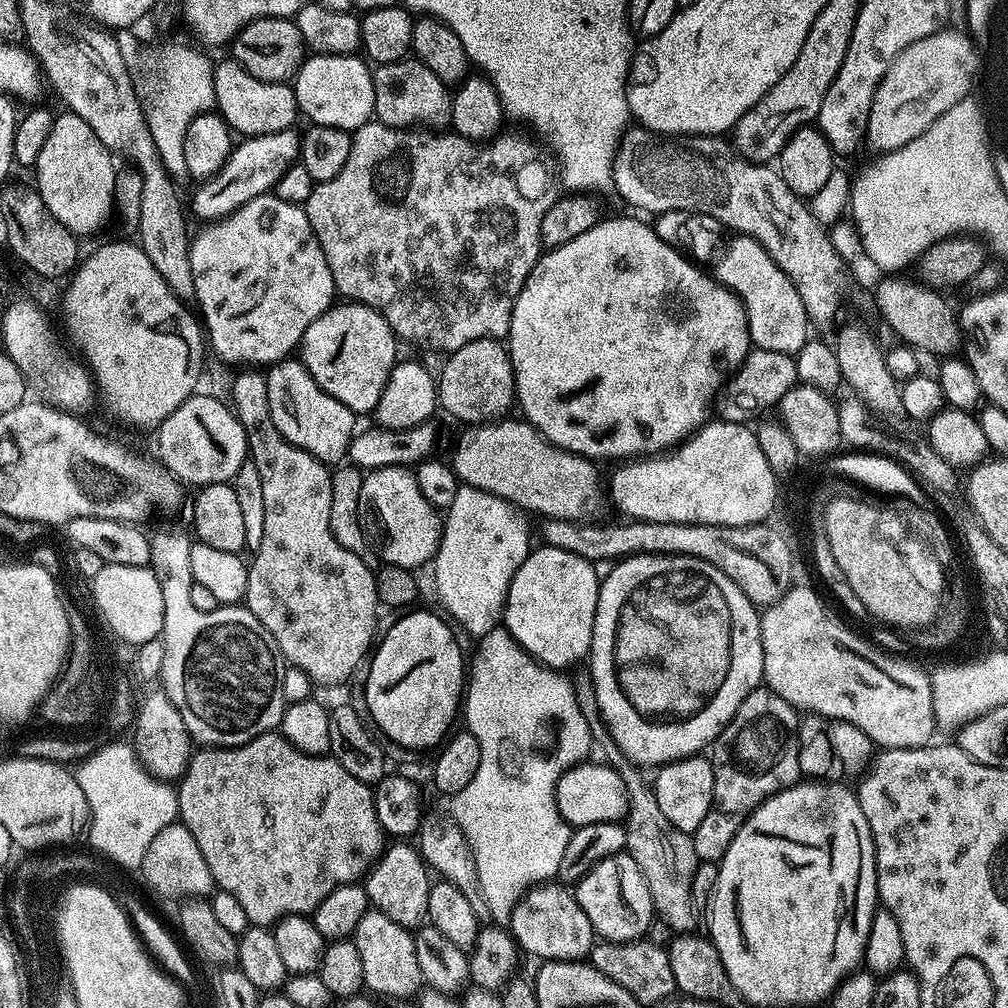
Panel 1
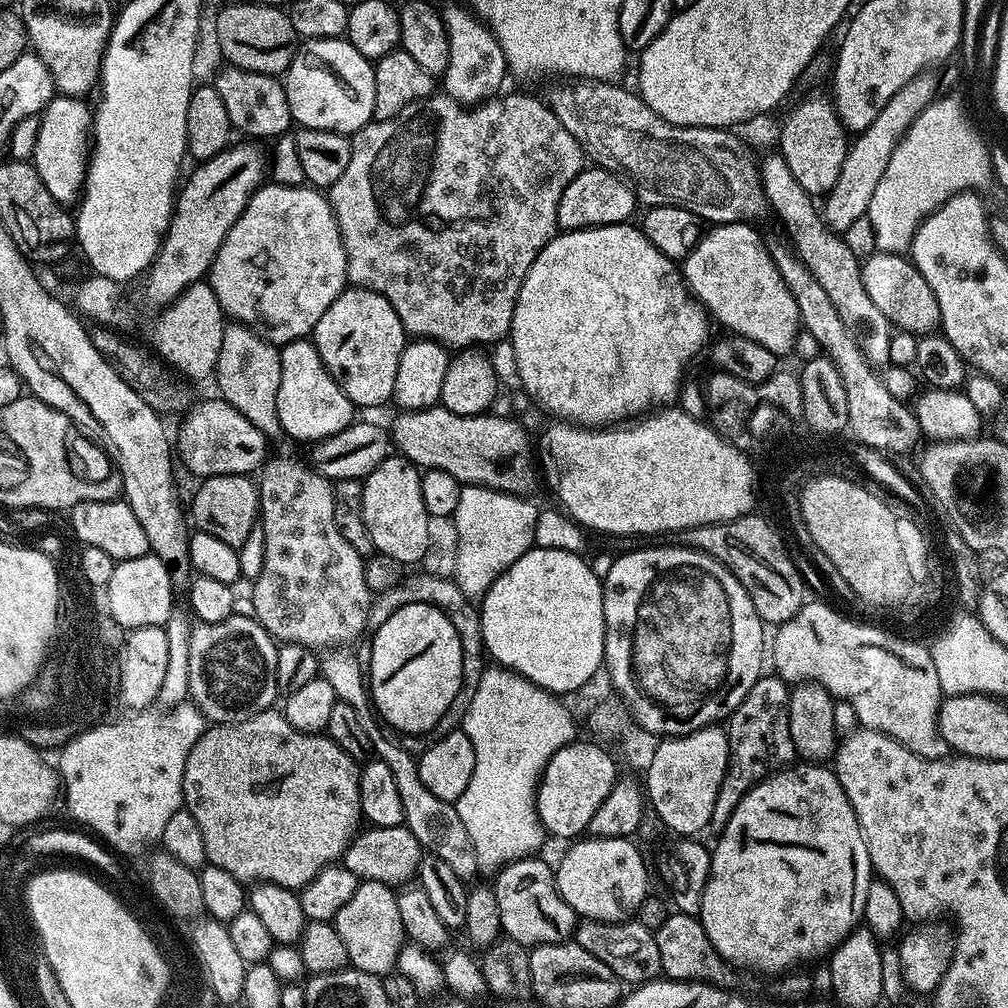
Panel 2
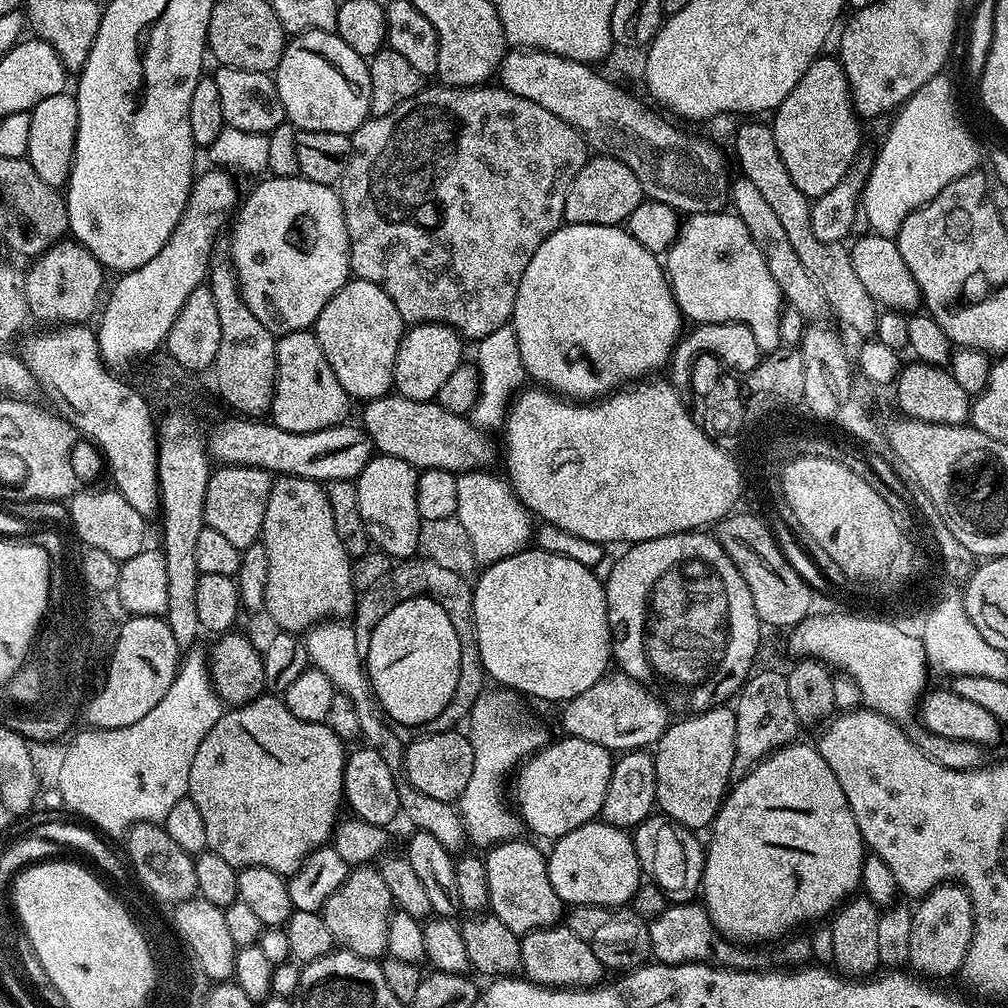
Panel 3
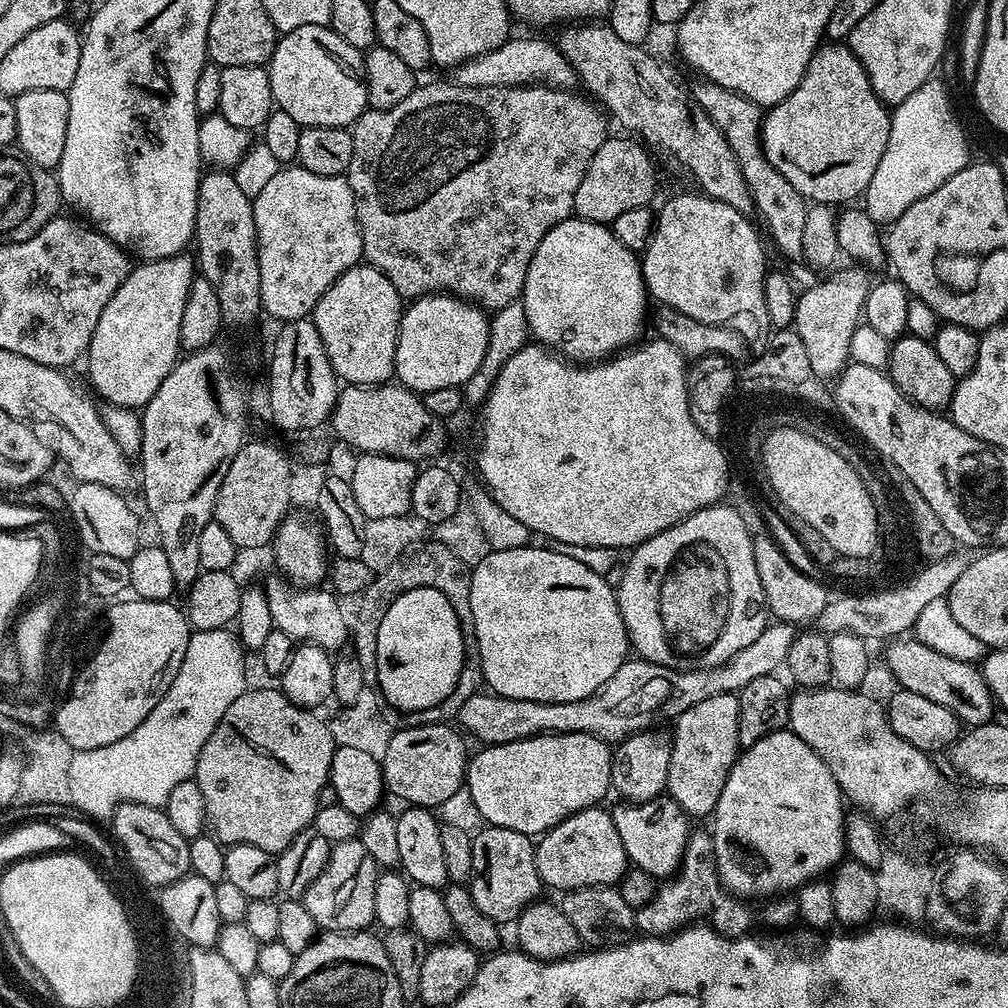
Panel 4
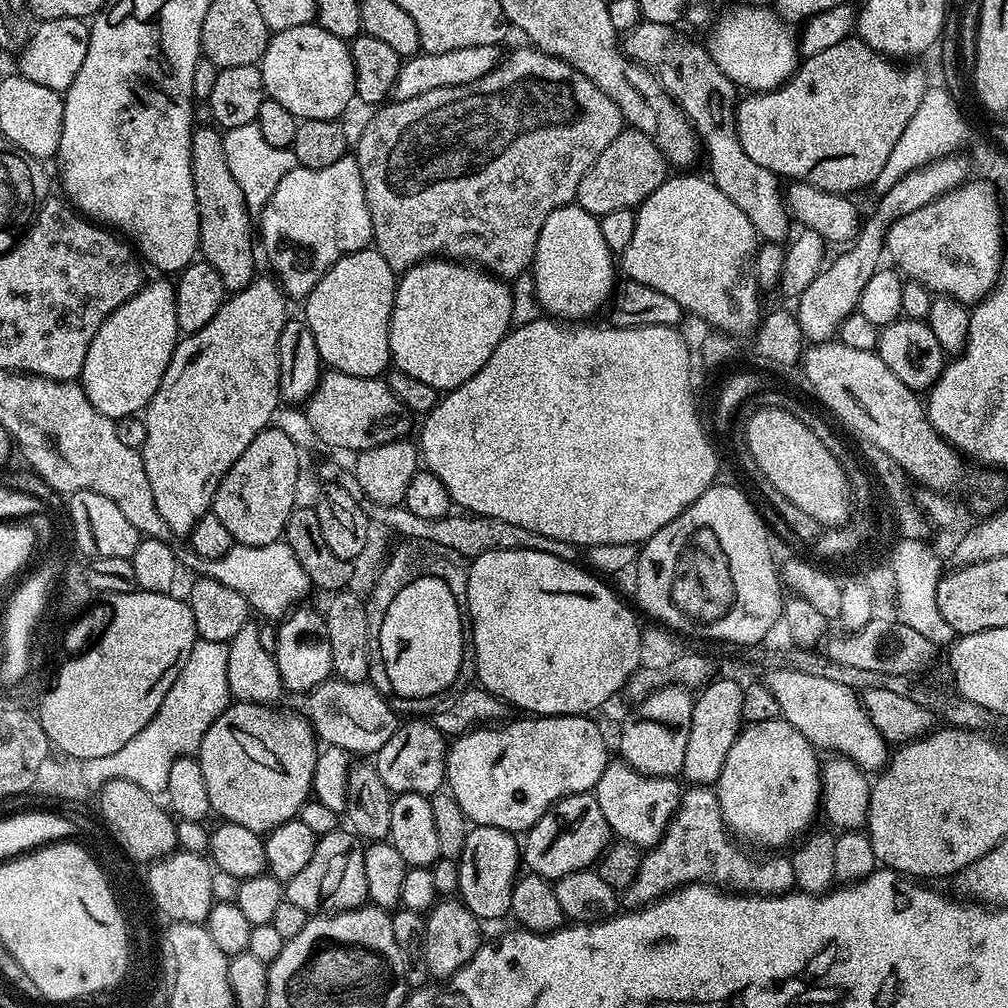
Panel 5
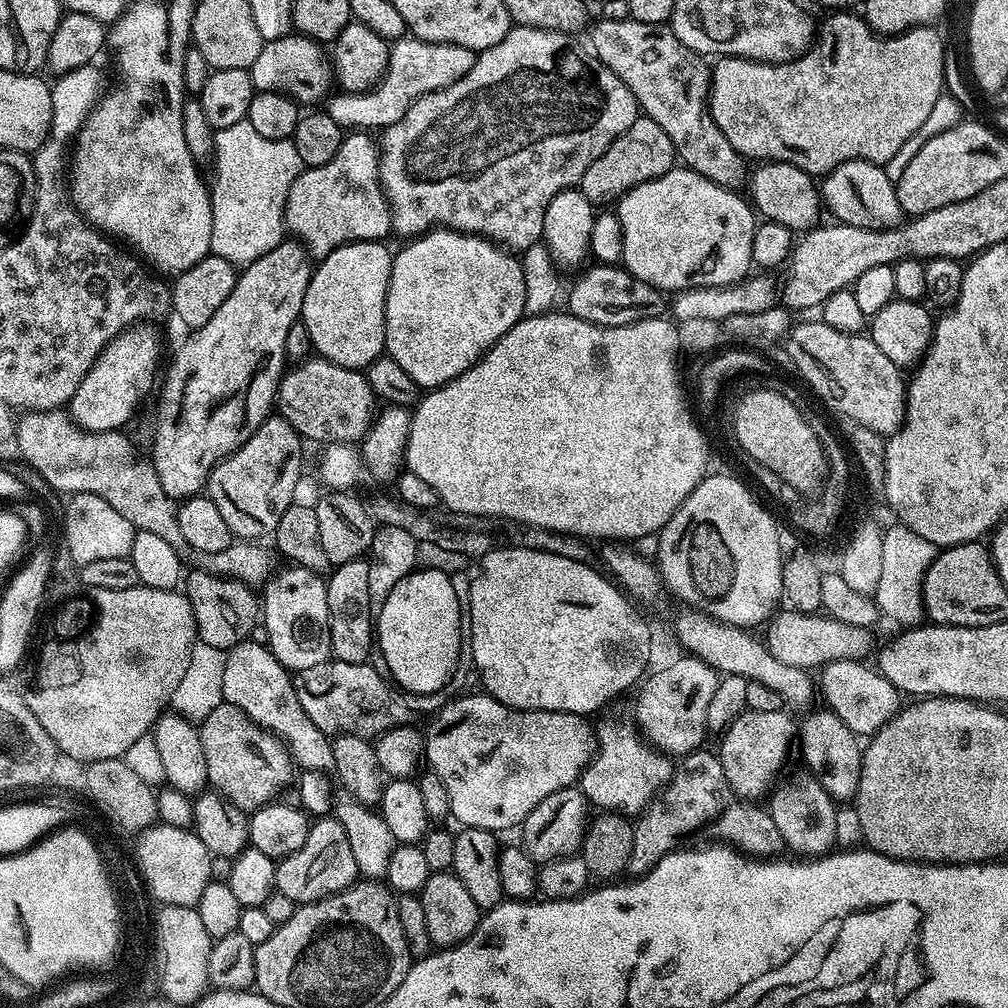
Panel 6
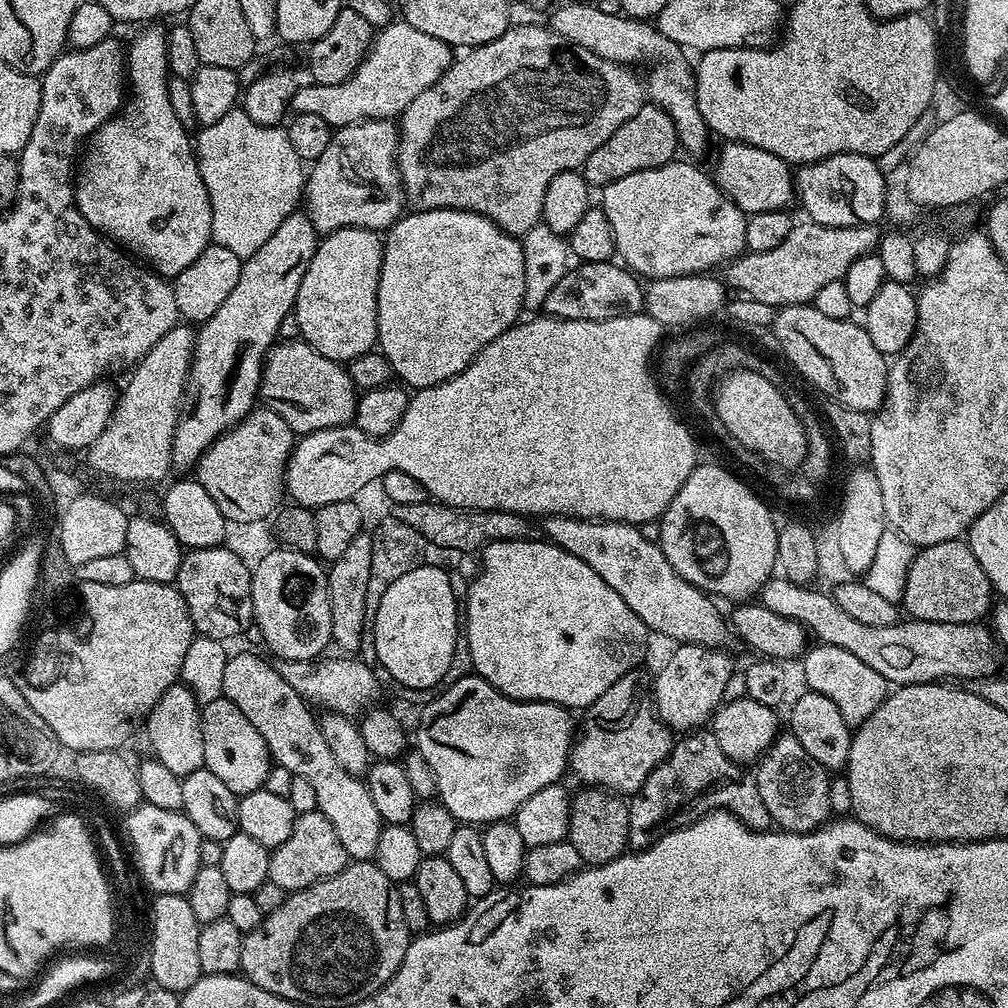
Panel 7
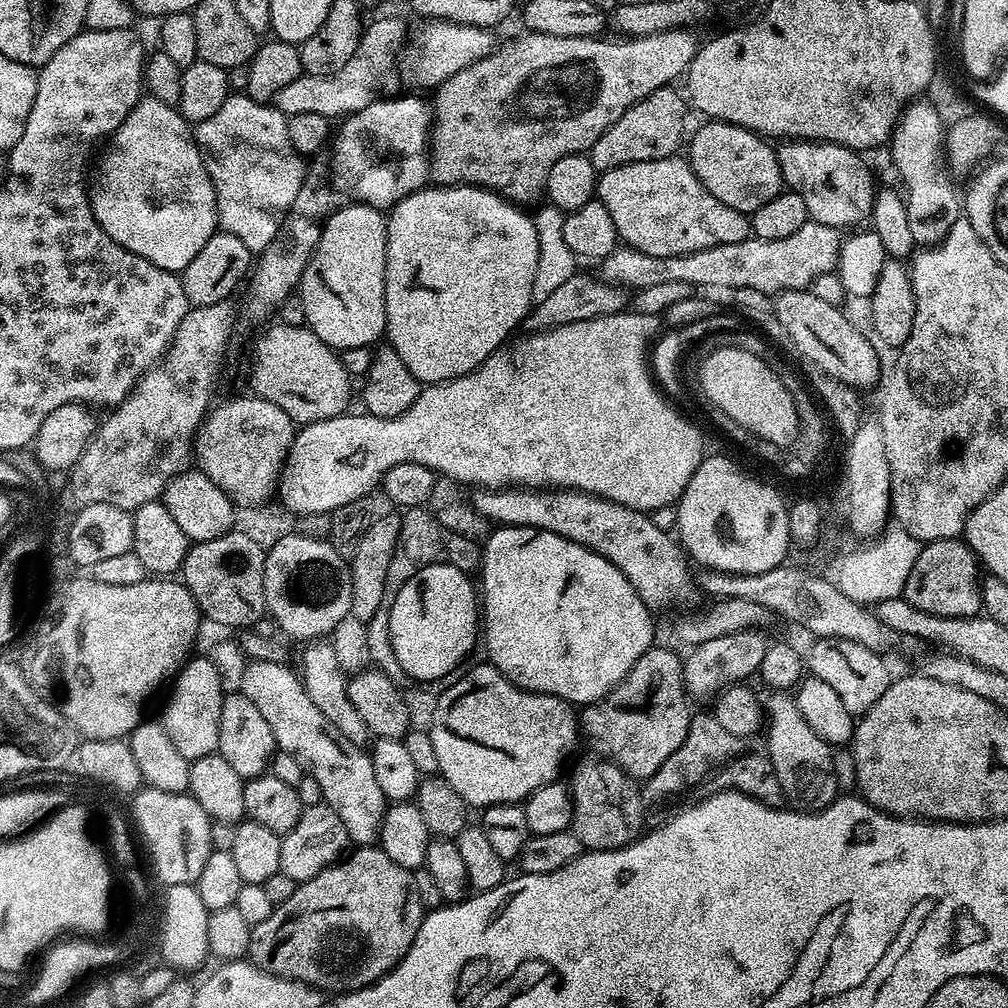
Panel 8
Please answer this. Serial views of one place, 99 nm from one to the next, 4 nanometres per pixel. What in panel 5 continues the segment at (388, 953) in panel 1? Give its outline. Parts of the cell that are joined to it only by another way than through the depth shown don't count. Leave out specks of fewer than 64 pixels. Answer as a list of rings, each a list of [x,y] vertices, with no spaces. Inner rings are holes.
[[[335,830],[319,837],[310,862],[286,882],[286,898],[308,914],[331,914],[359,908],[368,900],[365,845],[351,830]]]

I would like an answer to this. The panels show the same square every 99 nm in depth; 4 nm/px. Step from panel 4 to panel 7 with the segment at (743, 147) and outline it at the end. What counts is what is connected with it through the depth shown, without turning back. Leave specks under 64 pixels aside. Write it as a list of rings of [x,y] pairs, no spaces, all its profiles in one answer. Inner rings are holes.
[[[595,3],[588,4],[564,4],[561,8],[553,7],[551,9],[552,17],[546,20],[547,27],[557,32],[562,38],[566,38],[570,42],[574,42],[578,46],[586,46],[586,50],[590,50],[594,54],[598,54],[602,58],[606,58],[615,64],[625,66],[637,66],[636,64],[656,64],[656,69],[649,76],[646,76],[646,96],[651,103],[660,107],[664,112],[668,113],[668,117],[674,122],[676,127],[676,138],[681,149],[684,148],[692,156],[700,156],[708,148],[708,139],[710,133],[704,124],[704,120],[700,116],[698,110],[698,102],[696,101],[696,74],[691,63],[687,64],[680,55],[682,49],[680,45],[670,42],[670,38],[666,38],[666,34],[659,32],[653,23],[643,20],[631,20],[629,16],[614,14],[605,14],[603,10],[598,10]]]

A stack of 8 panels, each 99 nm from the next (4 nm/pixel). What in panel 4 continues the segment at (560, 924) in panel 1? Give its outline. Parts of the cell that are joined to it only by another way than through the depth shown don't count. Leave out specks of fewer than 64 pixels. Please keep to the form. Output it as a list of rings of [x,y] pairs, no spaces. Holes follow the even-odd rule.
[[[484,826],[481,829],[481,832],[477,831],[472,838],[474,866],[472,867],[470,887],[474,906],[478,906],[478,910],[482,910],[482,914],[486,914],[486,918],[495,920],[497,924],[501,926],[511,925],[522,914],[522,910],[541,895],[542,881],[536,865],[536,845],[533,837],[518,834],[518,830],[506,830],[491,826]]]

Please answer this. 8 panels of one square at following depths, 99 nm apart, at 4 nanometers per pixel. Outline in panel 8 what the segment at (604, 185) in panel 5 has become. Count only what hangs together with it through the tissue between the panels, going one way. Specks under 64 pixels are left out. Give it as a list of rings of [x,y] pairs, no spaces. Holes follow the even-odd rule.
[[[665,86],[654,90],[654,94],[650,94],[646,98],[642,98],[634,106],[630,106],[630,110],[626,110],[626,114],[622,114],[622,118],[618,118],[618,122],[614,122],[602,134],[602,138],[598,138],[598,142],[594,142],[594,146],[589,148],[587,155],[592,159],[597,173],[609,172],[618,166],[626,166],[634,162],[654,162],[655,160],[664,160],[667,156],[676,156],[678,150],[676,147],[685,139],[684,136],[684,108],[686,109],[686,100],[683,95],[680,96],[675,92],[675,87]]]

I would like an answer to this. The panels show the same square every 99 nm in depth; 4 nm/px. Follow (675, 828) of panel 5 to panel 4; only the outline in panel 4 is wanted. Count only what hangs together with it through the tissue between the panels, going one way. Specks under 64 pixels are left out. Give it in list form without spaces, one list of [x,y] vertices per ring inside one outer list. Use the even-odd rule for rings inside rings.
[[[693,831],[689,835],[684,857],[676,869],[675,876],[657,887],[654,898],[650,898],[646,906],[635,909],[634,924],[643,935],[667,938],[680,929],[689,927],[693,922],[707,921],[716,932],[730,937],[751,933],[752,920],[773,920],[780,930],[791,929],[791,924],[797,923],[797,901],[791,895],[781,894],[775,898],[765,899],[761,903],[764,904],[761,908],[751,908],[748,904],[751,903],[733,896],[721,884],[716,860],[712,857],[711,835],[707,831]]]

